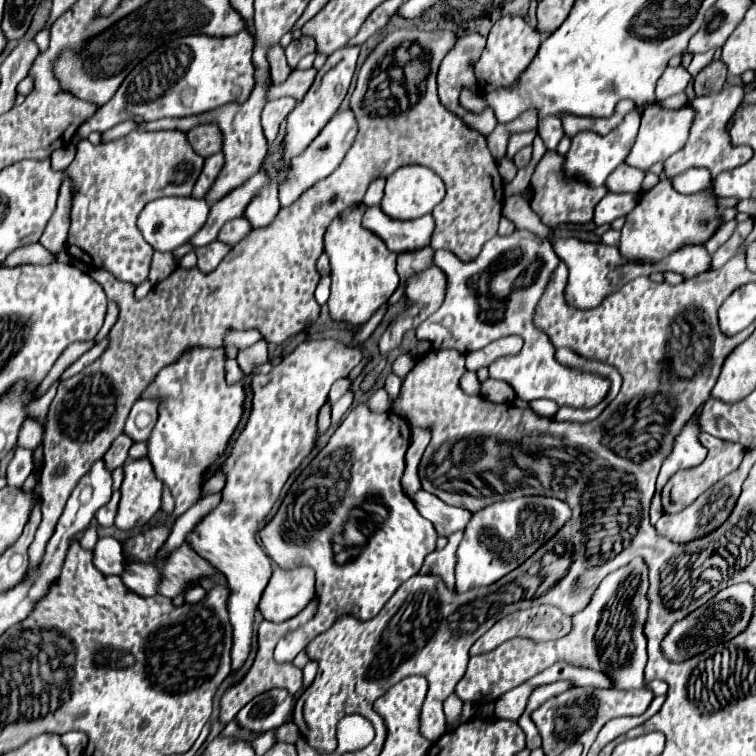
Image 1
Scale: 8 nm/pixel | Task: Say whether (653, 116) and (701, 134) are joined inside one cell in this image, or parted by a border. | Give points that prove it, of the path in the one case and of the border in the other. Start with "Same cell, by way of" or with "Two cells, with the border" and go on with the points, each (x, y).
Two cells, with the border (664, 162), (674, 153), (683, 149), (684, 145), (688, 142), (692, 123), (695, 123), (697, 115), (696, 108), (691, 102)

